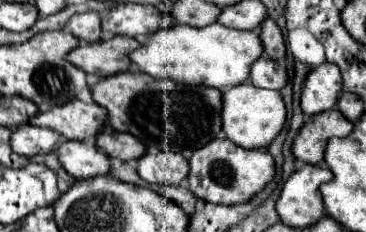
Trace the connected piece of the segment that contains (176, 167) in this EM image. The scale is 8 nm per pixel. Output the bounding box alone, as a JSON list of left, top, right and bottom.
[138,152,188,186]

